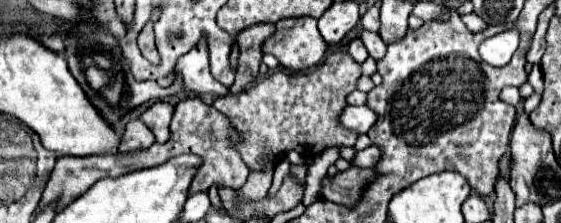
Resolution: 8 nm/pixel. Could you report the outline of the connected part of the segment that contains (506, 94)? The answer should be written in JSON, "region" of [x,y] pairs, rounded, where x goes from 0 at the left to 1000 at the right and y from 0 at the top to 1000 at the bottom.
{"region":[[[914,386],[900,390],[891,417],[891,439],[913,475],[920,475],[929,453],[925,399]]]}

